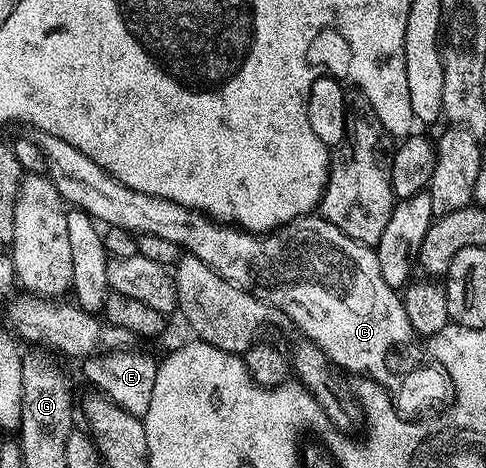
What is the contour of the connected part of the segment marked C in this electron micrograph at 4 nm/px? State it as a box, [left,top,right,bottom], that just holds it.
[36,132,453,417]

